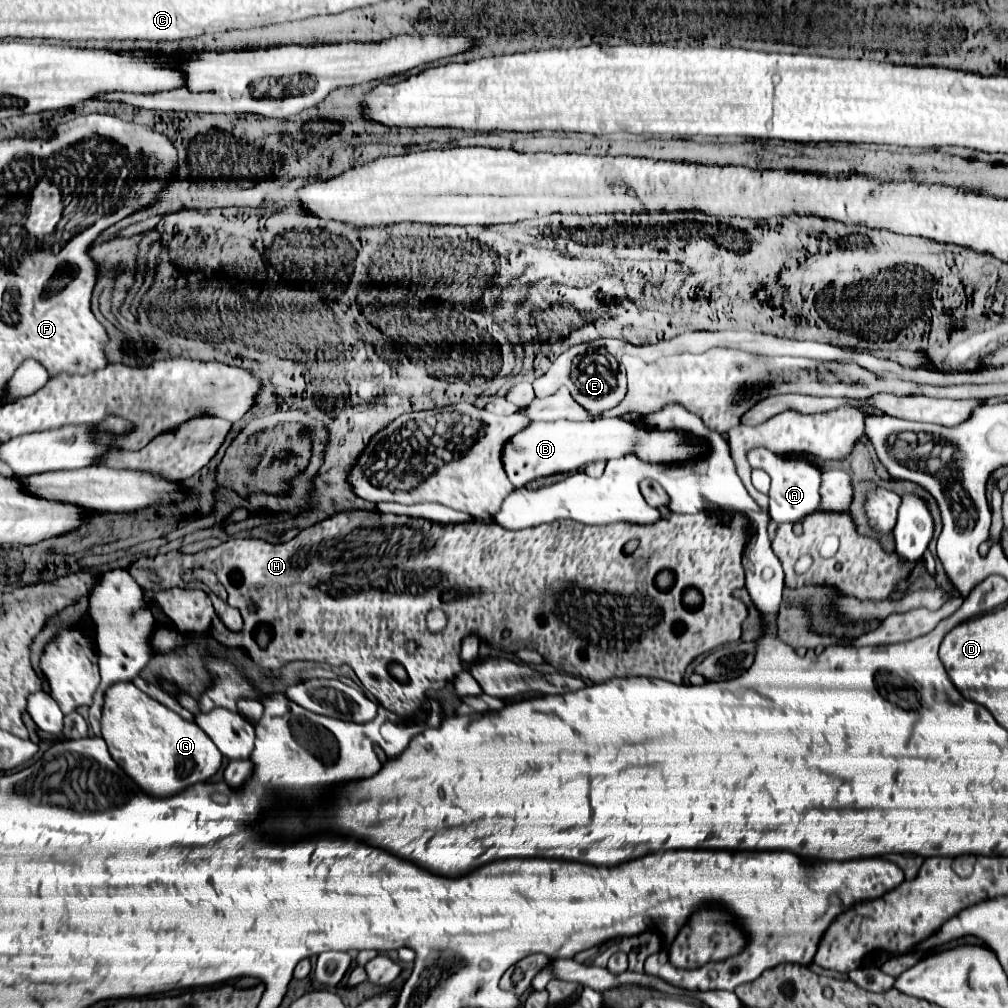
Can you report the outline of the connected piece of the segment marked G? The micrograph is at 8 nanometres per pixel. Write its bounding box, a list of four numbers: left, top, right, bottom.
[101,683,223,797]

